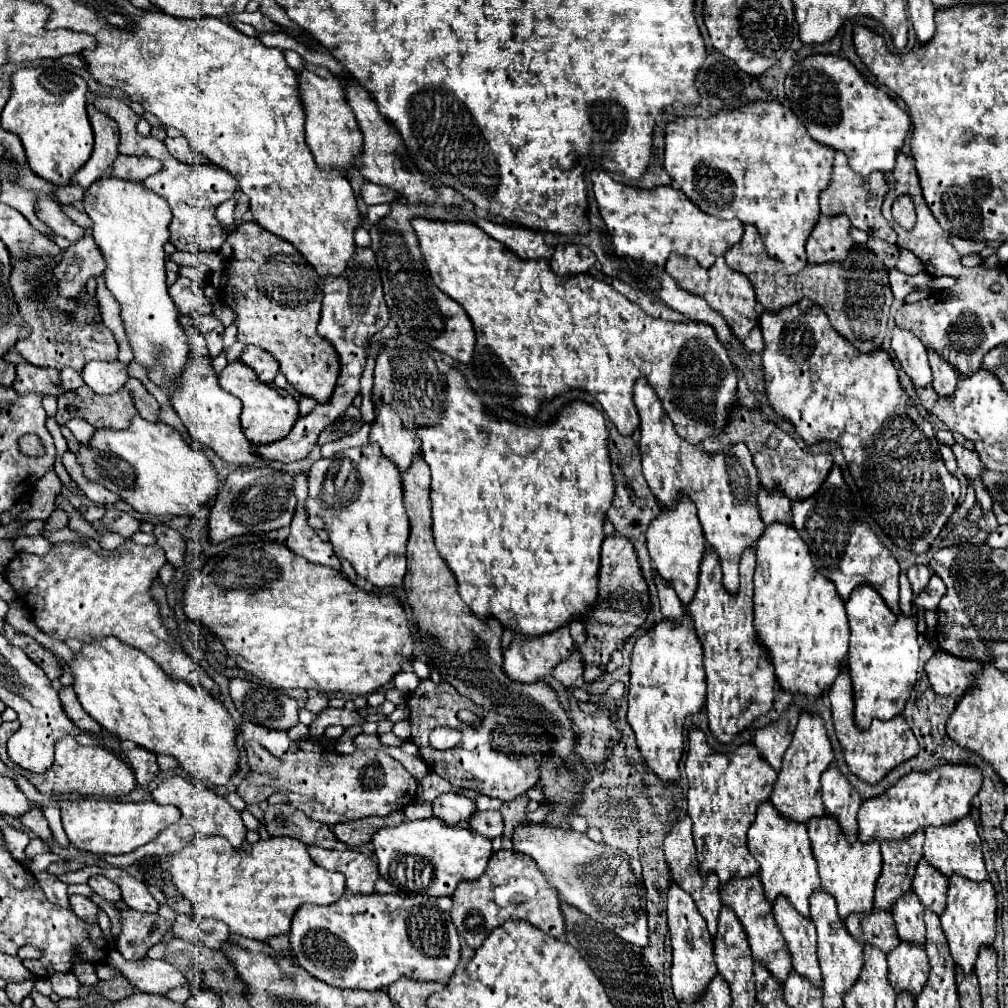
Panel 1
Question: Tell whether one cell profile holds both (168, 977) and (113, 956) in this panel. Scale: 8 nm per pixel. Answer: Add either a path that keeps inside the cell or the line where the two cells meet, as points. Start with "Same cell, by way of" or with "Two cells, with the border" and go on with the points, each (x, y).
Same cell, by way of (143, 973)

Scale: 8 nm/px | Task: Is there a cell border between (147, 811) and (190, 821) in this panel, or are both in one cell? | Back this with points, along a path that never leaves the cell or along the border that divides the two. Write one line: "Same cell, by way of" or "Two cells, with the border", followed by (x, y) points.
Two cells, with the border (105, 858), (105, 856), (131, 853), (148, 843), (154, 842), (168, 827), (179, 823), (181, 813), (175, 805), (158, 805), (154, 800)

